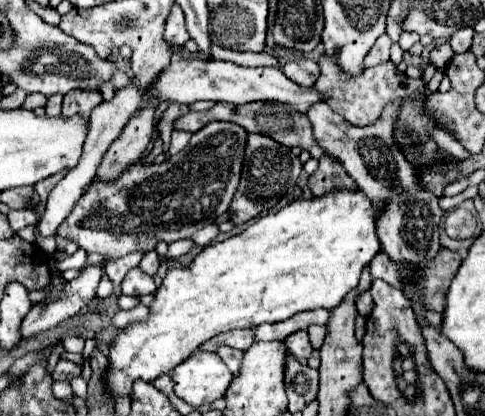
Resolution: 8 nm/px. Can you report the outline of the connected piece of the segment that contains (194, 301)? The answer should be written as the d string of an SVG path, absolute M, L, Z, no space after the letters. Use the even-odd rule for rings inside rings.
M338 190L312 202L296 200L274 214L266 214L250 224L242 234L226 238L218 244L206 246L188 268L168 270L162 286L156 290L156 300L150 306L150 318L146 322L130 324L120 330L116 342L110 346L110 366L106 384L114 396L130 394L132 382L142 378L152 382L154 378L168 374L184 362L202 342L212 336L238 328L254 328L264 322L282 322L304 310L332 310L344 296L356 288L362 268L382 250L374 226L376 210L362 190L348 192Z

